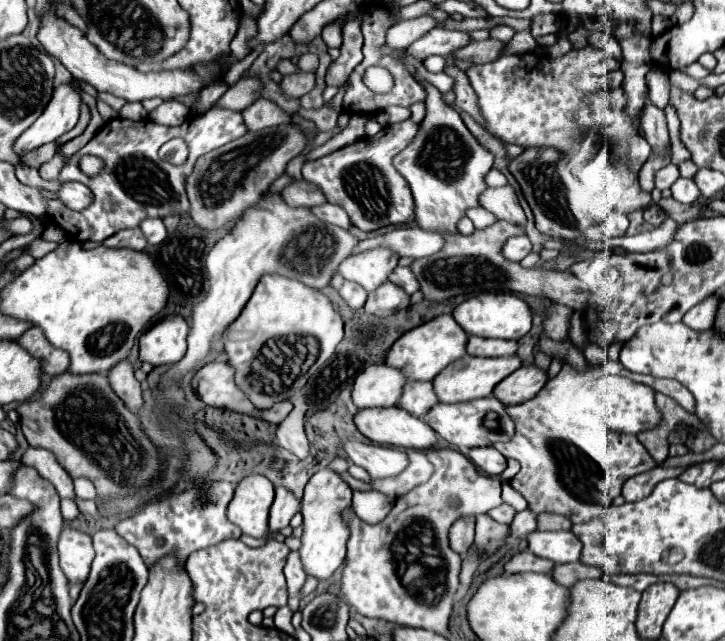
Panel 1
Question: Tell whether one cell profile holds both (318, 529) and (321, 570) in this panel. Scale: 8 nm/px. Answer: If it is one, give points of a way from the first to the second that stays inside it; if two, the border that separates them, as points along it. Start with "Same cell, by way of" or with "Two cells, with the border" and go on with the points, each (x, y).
Same cell, by way of (324, 550)

